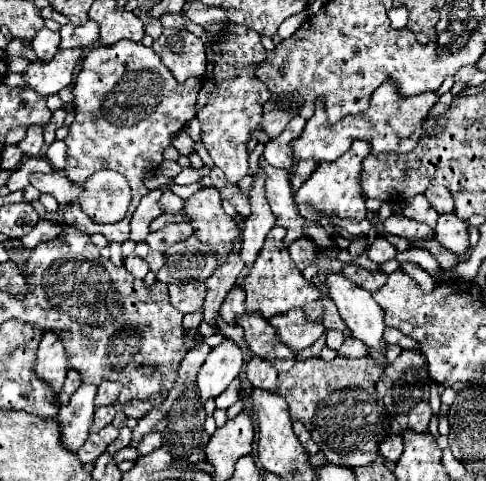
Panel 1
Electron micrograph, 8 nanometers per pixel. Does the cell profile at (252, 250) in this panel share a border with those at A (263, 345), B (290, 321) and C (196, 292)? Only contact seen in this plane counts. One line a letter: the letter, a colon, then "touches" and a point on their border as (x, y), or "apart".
A: apart
B: apart
C: apart

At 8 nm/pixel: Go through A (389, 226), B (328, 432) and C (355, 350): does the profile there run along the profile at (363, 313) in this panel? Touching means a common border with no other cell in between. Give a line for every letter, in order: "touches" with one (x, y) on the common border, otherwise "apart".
A: apart
B: touches (374, 362)
C: touches (361, 344)

